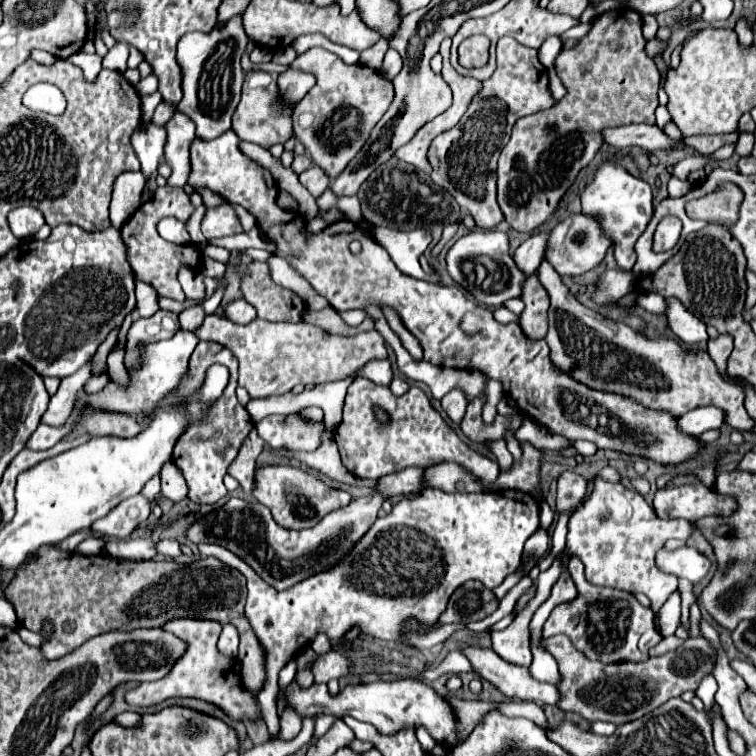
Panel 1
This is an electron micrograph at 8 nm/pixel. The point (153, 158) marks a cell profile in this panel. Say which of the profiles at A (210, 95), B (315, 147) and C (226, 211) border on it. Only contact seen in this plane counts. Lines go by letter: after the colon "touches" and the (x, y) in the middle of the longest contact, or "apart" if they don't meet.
A: apart
B: apart
C: apart

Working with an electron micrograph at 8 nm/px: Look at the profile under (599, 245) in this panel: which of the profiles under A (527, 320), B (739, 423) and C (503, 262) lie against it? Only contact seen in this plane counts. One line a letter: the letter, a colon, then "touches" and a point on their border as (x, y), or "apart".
A: apart
B: touches (552, 266)
C: apart

